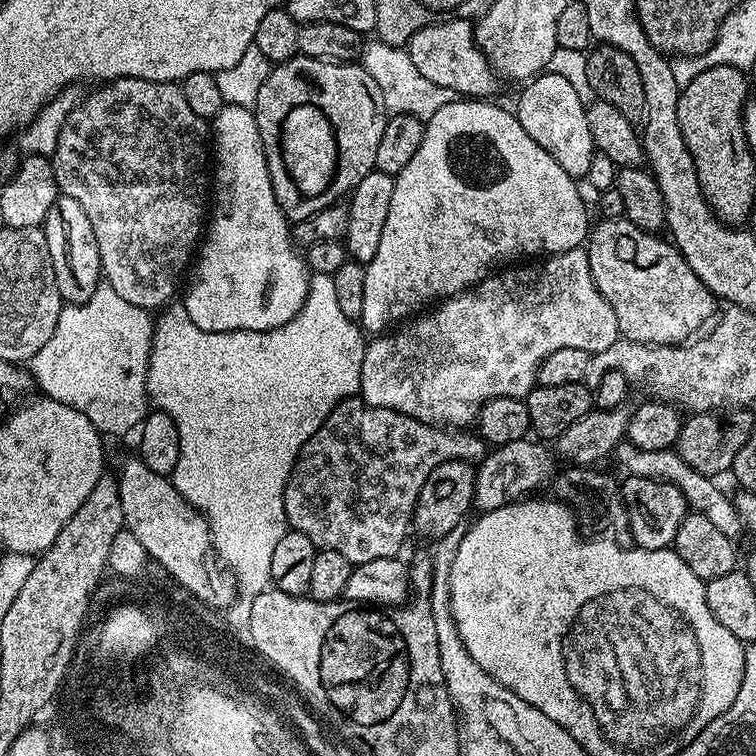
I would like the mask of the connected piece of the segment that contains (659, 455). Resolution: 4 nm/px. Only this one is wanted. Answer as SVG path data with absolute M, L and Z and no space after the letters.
M622 442L616 447L614 460L617 460L625 468L625 473L628 476L654 478L666 482L670 486L678 486L678 490L682 490L691 511L702 514L709 522L714 522L716 529L722 530L722 534L726 534L726 538L730 538L734 542L739 541L739 536L742 536L742 525L740 516L736 512L736 505L730 499L730 496L727 496L716 485L719 483L713 477L698 474L698 470L694 470L686 462L682 462L682 458L672 448L666 450L642 450L638 446Z

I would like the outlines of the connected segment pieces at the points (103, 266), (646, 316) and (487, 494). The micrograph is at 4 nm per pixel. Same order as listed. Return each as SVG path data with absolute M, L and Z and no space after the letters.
M124 76L99 88L102 89L92 93L85 100L83 97L77 103L58 134L58 146L50 158L54 178L60 187L60 195L74 198L74 202L78 202L82 210L86 210L86 218L90 218L90 226L94 226L94 238L98 242L100 271L106 283L117 292L118 298L126 298L130 306L160 310L175 297L172 295L175 294L184 271L186 271L185 276L189 271L194 253L202 239L201 225L205 223L206 213L210 208L210 128L202 118L198 118L198 114L194 114L194 110L190 110L179 83L150 82L142 78Z
M623 218L601 219L599 223L597 228L595 225L591 229L586 241L590 272L594 274L594 284L598 286L602 298L610 302L610 310L614 310L614 318L618 318L621 337L643 344L683 344L693 339L713 319L718 300L701 282L698 274L690 270L679 248L671 239L655 232L642 230Z
M525 438L518 442L501 444L493 447L476 468L476 481L474 482L474 504L481 513L498 510L507 504L514 504L517 500L525 499L535 488L549 483L554 476L551 451L543 448L543 443L532 438Z

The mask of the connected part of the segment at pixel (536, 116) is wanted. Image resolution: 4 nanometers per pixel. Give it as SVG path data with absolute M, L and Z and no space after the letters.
M547 70L532 77L521 88L524 89L514 111L518 122L522 122L522 130L526 130L526 134L530 134L530 138L534 138L534 142L538 142L538 146L542 146L542 150L546 150L566 174L574 178L587 177L592 156L597 150L590 138L587 107L578 98L577 91L561 75Z

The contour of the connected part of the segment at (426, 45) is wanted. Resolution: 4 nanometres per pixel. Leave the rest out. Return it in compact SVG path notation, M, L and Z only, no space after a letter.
M444 20L440 24L431 24L414 38L406 46L410 54L410 62L430 82L438 82L438 86L449 88L453 94L459 94L464 98L492 98L495 97L497 72L493 70L484 51L476 45L474 28L466 20Z

